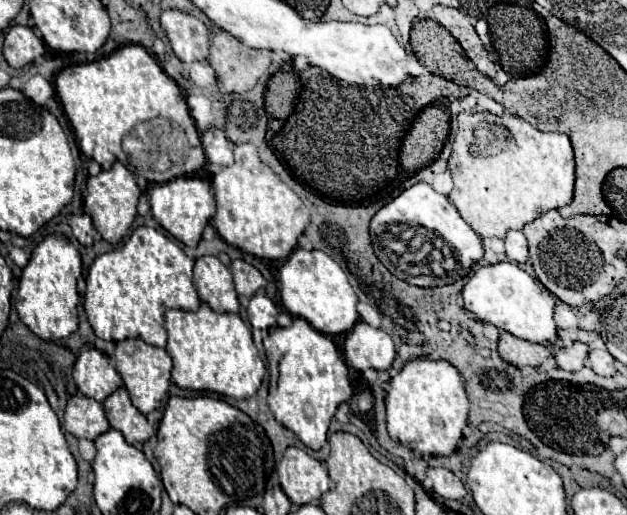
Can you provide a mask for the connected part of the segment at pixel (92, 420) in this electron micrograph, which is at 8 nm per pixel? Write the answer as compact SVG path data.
M75 395L65 407L65 429L77 439L95 439L109 429L103 405L85 395Z

